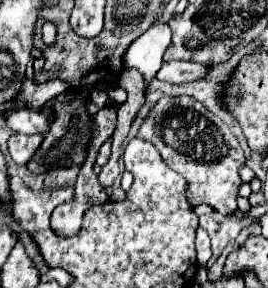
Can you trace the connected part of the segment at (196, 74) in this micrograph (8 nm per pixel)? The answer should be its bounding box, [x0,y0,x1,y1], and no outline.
[157,61,211,85]

